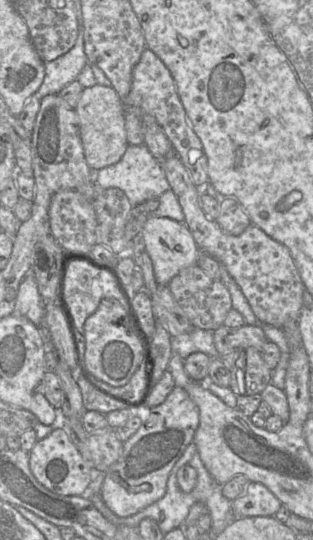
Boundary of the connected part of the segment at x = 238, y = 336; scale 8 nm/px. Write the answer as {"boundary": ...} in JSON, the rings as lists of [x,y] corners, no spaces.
{"boundary":[[[245,324],[239,328],[229,328],[225,325],[214,330],[214,343],[219,355],[231,350],[254,347],[260,350],[267,338],[262,326]]]}

